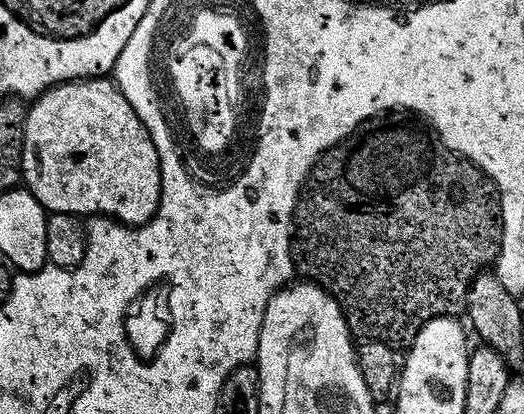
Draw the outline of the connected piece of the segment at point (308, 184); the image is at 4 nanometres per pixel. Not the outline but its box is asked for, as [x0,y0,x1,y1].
[292,110,502,350]

